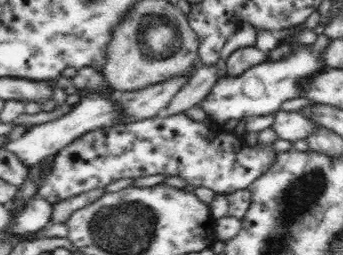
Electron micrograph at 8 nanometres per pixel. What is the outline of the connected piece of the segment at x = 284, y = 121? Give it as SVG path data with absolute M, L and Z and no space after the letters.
M282 109L274 113L271 128L278 134L278 137L292 142L298 139L306 140L306 137L312 135L319 126L314 120L306 118L302 112L287 112Z

